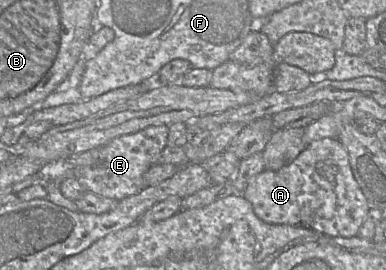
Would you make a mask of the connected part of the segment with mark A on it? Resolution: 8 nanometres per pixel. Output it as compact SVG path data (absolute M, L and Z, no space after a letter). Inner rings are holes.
M338 137L309 143L291 163L277 171L264 169L250 179L243 196L263 222L303 226L333 237L356 236L370 209Z

